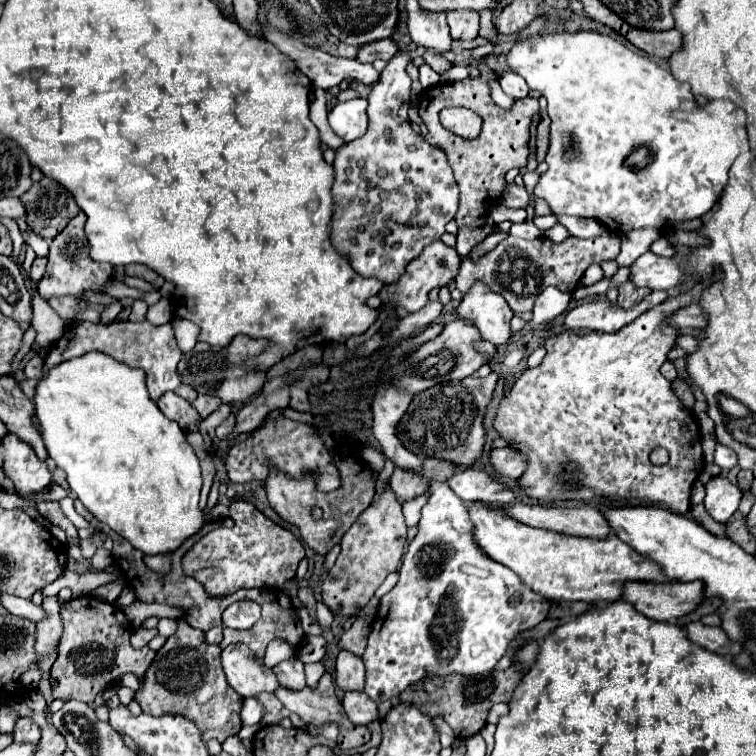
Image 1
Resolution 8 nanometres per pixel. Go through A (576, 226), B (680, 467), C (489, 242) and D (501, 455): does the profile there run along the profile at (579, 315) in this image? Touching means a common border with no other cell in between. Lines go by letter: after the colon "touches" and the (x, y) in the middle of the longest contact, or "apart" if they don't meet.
A: apart
B: touches (617, 329)
C: apart
D: apart

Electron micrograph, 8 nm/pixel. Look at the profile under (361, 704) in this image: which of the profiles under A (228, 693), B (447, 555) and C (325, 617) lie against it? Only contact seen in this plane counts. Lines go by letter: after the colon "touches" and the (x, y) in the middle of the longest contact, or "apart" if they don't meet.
A: apart
B: touches (370, 697)
C: apart

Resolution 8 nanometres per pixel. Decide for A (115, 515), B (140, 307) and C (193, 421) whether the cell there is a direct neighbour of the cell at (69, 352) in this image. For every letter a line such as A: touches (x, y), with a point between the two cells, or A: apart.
A: touches (116, 359)
B: touches (136, 321)
C: touches (164, 393)

